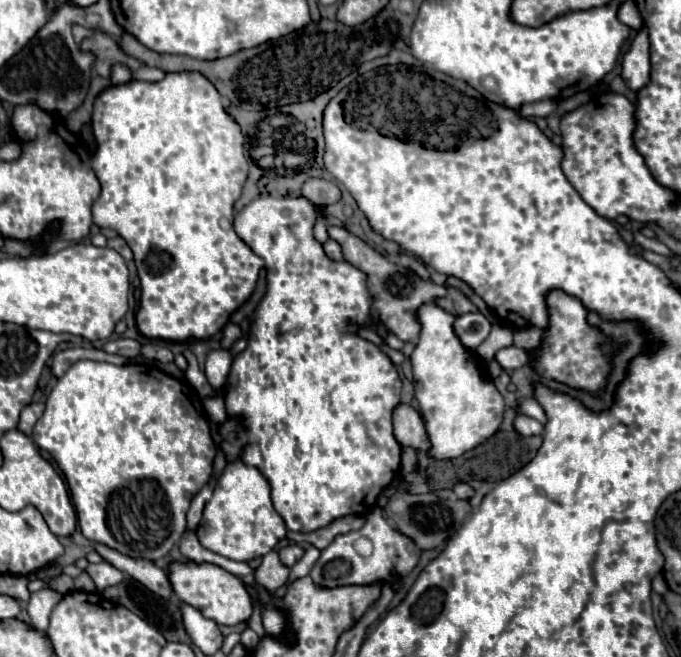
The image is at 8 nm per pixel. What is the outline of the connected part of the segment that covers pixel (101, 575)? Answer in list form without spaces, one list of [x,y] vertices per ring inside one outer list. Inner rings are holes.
[[[101,560],[99,564],[89,564],[89,566],[85,568],[85,572],[87,572],[87,574],[91,576],[91,580],[95,582],[95,588],[97,588],[99,594],[101,594],[105,588],[115,586],[115,584],[119,584],[119,582],[123,580],[123,572],[117,570],[115,566],[111,566],[111,564],[105,562],[105,560]]]

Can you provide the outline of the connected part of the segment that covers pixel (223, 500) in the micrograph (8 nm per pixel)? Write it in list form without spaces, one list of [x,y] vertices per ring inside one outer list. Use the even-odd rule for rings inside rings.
[[[237,458],[227,464],[213,490],[211,500],[205,504],[197,534],[201,546],[205,546],[207,550],[229,560],[251,562],[273,550],[275,544],[285,538],[287,528],[283,518],[273,508],[271,486],[267,478],[259,470],[243,464]]]

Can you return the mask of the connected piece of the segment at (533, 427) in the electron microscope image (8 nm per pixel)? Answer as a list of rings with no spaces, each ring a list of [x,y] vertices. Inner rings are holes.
[[[515,416],[513,426],[521,436],[533,436],[533,434],[541,434],[543,432],[543,424],[533,420],[533,418],[529,418],[529,416]]]

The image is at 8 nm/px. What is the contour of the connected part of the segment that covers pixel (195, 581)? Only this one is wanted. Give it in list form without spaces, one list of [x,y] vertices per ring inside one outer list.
[[[173,562],[171,570],[169,570],[169,578],[171,578],[171,586],[175,590],[175,596],[181,602],[195,606],[205,618],[215,620],[217,624],[223,624],[223,626],[245,624],[245,622],[249,622],[249,618],[253,614],[251,596],[247,594],[243,582],[219,566],[211,566],[211,564],[191,566],[191,562],[185,562],[185,564]]]

